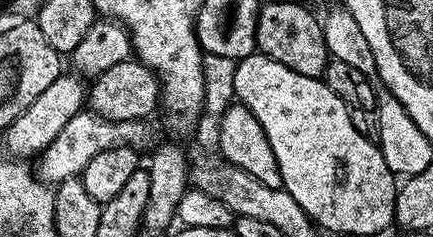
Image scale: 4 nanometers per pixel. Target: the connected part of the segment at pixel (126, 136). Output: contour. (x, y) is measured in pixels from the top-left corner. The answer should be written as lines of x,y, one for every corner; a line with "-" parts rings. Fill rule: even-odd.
92,112
77,114
67,124
67,128
63,128
63,132
59,132
59,136
55,136
55,140
51,140
51,144
46,150
41,151
39,155
41,163
35,166
36,173
42,182
56,184
64,178
78,177
85,171
87,164
91,164
91,159
99,156
99,152
107,152
107,148
131,146
138,152
144,152
153,142
151,123
152,121
149,120
112,122

